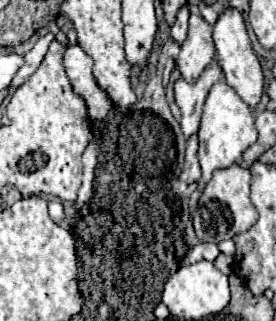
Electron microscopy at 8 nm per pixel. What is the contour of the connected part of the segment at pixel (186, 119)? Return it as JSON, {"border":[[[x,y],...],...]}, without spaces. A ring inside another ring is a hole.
{"border":[[[214,61],[208,69],[204,69],[204,73],[194,83],[184,81],[182,77],[174,83],[174,99],[182,111],[180,125],[182,125],[184,137],[190,137],[192,133],[198,131],[204,99],[206,99],[210,87],[216,81],[220,81],[220,77],[222,77],[222,69],[220,69],[218,61]]]}

